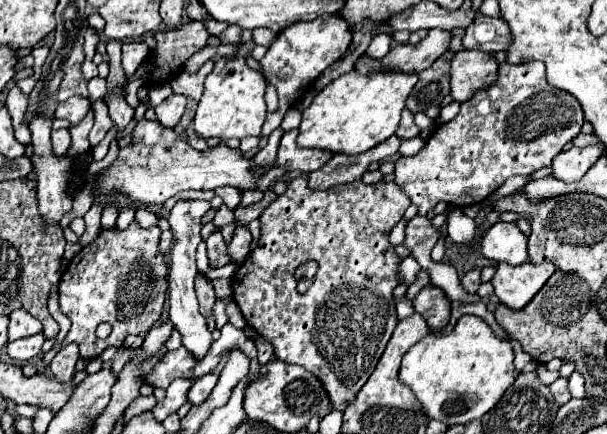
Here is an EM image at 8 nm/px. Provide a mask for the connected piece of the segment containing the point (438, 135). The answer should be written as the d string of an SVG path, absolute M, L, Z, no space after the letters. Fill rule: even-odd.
M502 62L496 84L482 88L472 100L460 104L458 116L438 126L416 156L396 160L394 182L418 206L420 216L428 216L438 202L456 208L480 204L508 178L530 176L550 166L552 158L580 132L582 124L584 114L578 100L546 82L542 62Z

